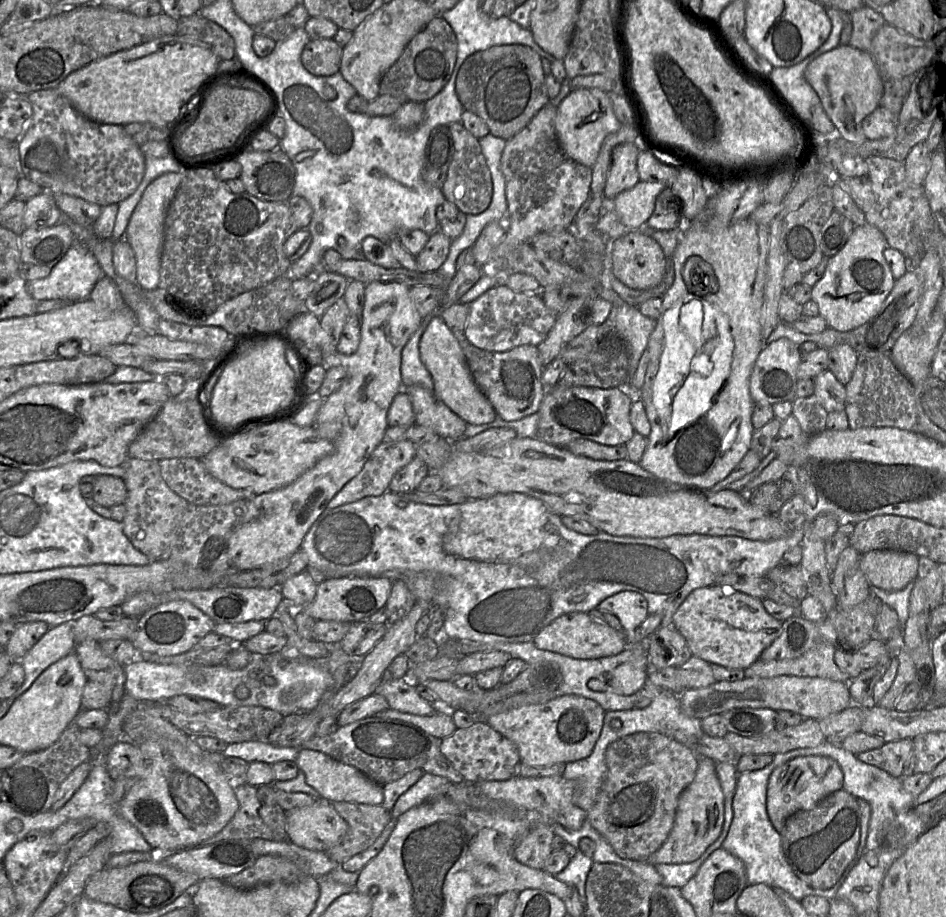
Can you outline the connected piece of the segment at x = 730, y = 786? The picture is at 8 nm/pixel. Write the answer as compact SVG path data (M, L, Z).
M735 762L716 763L716 771L724 794L724 824L719 838L711 844L700 856L706 859L717 849L721 848L733 821L733 797L737 786L738 771Z

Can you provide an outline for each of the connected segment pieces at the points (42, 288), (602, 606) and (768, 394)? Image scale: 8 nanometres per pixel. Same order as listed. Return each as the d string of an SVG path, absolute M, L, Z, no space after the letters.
M74 242L63 258L51 268L51 273L47 277L27 281L27 290L35 300L80 301L89 298L95 284L103 275L93 253L85 245Z
M637 592L613 595L599 603L597 609L616 616L625 635L631 635L649 615L647 600Z
M780 338L766 343L756 359L750 375L749 390L755 403L771 405L782 401L793 401L796 398L797 368L801 354L798 346L788 338Z

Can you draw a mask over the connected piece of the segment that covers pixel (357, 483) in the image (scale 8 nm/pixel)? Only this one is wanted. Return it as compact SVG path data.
M410 440L381 442L371 453L362 470L330 500L326 510L356 502L364 497L380 496L388 491L393 476L416 456L417 447Z

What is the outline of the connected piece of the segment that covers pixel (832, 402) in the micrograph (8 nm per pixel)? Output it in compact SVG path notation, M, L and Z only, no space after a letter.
M826 369L814 379L814 394L827 413L844 410L846 399L845 385Z

